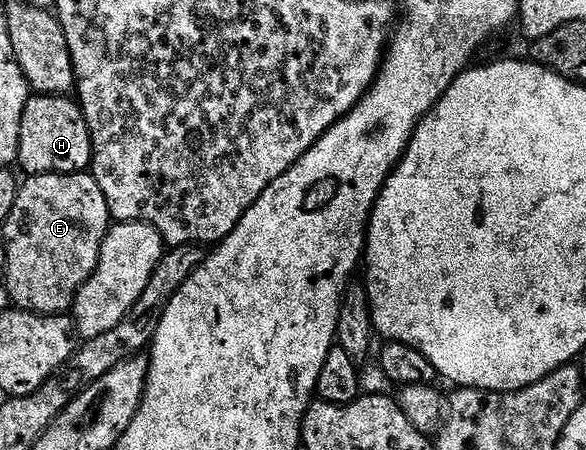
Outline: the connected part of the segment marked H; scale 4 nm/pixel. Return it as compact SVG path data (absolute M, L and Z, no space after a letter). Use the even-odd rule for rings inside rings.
M35 94L27 101L21 118L17 164L27 171L28 177L44 176L50 172L87 172L91 167L91 131L87 129L86 120L79 118L80 105L74 99L66 100L65 97L63 94Z

